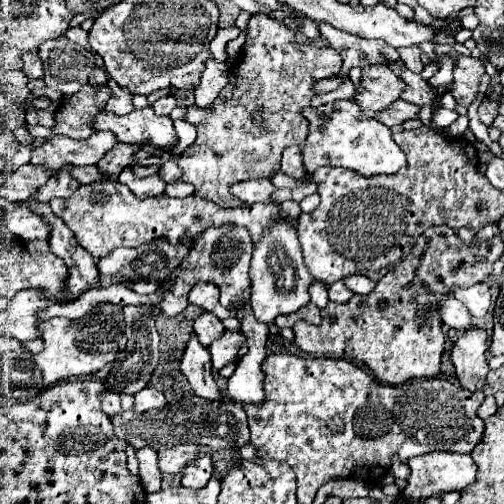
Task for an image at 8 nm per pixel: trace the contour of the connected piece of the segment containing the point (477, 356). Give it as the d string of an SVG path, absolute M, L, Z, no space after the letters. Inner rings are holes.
M483 329L465 331L459 337L451 351L451 361L455 365L457 379L463 389L475 393L485 387L485 377L489 373L487 367L487 333Z

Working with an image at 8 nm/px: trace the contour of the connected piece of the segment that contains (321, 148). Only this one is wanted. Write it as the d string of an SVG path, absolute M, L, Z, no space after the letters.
M353 99L333 101L317 109L309 107L305 111L305 117L309 119L309 135L303 147L303 163L309 173L321 165L337 165L369 177L379 173L391 175L407 167L407 155L393 141L391 129L377 119L365 119L361 115L361 107Z

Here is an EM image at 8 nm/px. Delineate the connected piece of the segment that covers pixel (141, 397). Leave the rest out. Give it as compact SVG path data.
M145 387L135 395L135 411L137 413L147 413L151 409L163 409L167 403L165 395L157 391L155 387Z

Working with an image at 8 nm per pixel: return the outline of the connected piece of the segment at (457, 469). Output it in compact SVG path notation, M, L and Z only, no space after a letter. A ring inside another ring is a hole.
M435 451L427 455L419 455L407 461L411 467L411 477L407 479L407 489L403 495L407 499L427 499L427 497L439 497L441 493L449 491L463 491L475 481L477 475L477 465L471 461L471 455L457 455L457 453L445 453L445 451Z

